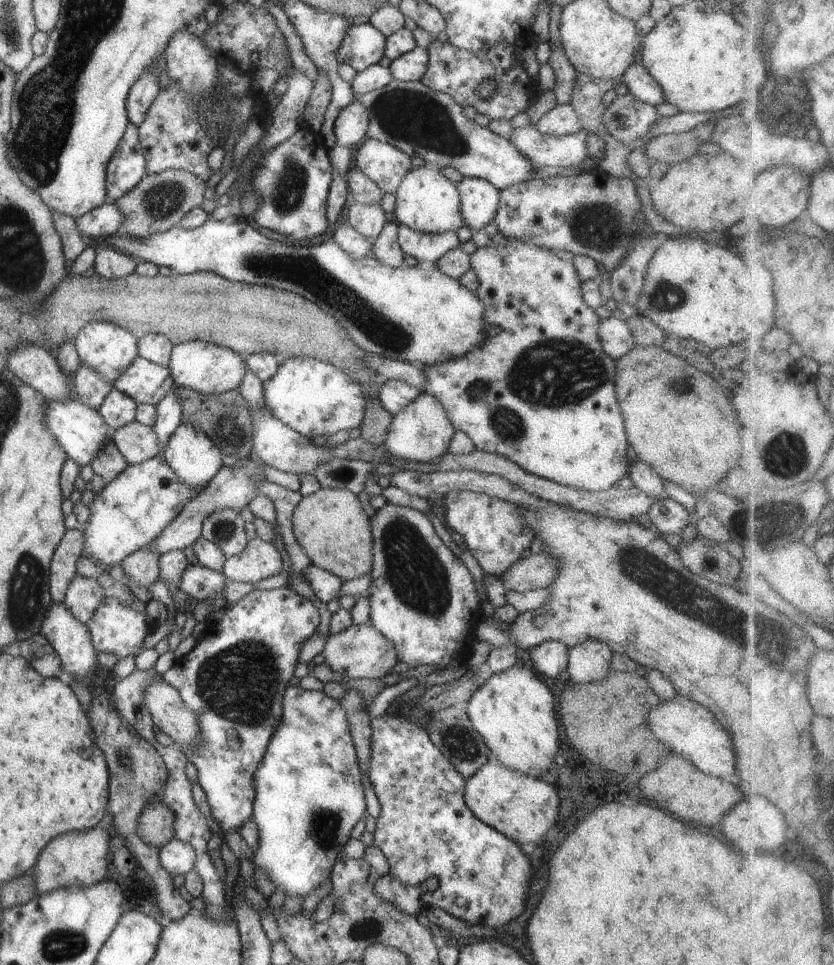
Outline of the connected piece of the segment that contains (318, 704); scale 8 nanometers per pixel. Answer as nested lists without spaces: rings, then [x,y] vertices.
[[[287,686],[282,701],[282,716],[280,724],[274,730],[272,738],[268,743],[268,748],[264,753],[264,758],[260,761],[260,766],[254,772],[254,784],[256,796],[254,799],[252,820],[258,824],[258,848],[254,850],[254,864],[258,868],[262,868],[270,880],[276,884],[276,891],[284,892],[286,896],[294,896],[294,898],[306,898],[312,894],[316,888],[320,888],[328,878],[330,878],[334,863],[340,857],[339,855],[344,850],[344,845],[350,838],[350,832],[359,822],[362,816],[367,815],[366,800],[364,799],[364,786],[362,783],[362,772],[358,764],[358,756],[354,742],[350,732],[350,724],[344,706],[340,700],[326,696],[323,690],[306,690],[302,686]]]

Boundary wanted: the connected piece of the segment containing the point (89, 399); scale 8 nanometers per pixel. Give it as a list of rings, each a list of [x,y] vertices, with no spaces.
[[[81,364],[76,370],[74,384],[76,384],[75,391],[78,401],[93,409],[97,409],[108,396],[108,392],[113,389],[112,384],[108,384],[104,376],[88,368],[86,364]]]

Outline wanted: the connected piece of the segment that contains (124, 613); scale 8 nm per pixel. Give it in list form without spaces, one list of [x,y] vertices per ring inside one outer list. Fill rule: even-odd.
[[[104,597],[102,604],[98,606],[98,610],[94,612],[94,616],[85,623],[91,634],[91,641],[97,653],[108,652],[114,654],[118,658],[126,658],[126,656],[138,656],[144,651],[144,638],[153,631],[148,626],[148,616],[144,614],[145,603],[134,597],[132,604],[120,604],[120,600],[116,598]]]

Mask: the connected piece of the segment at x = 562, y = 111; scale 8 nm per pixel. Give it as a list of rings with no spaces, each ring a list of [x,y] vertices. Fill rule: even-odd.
[[[570,103],[557,104],[545,113],[534,127],[544,136],[564,136],[582,130],[580,118]]]

